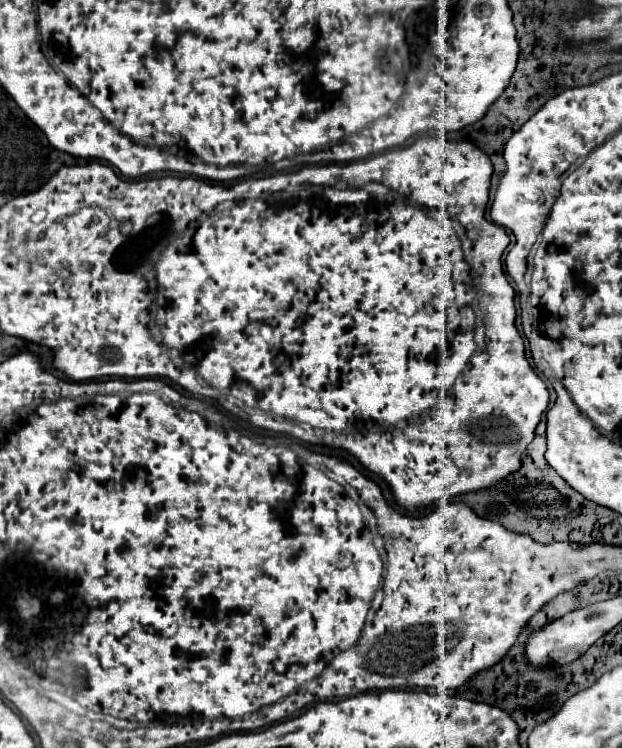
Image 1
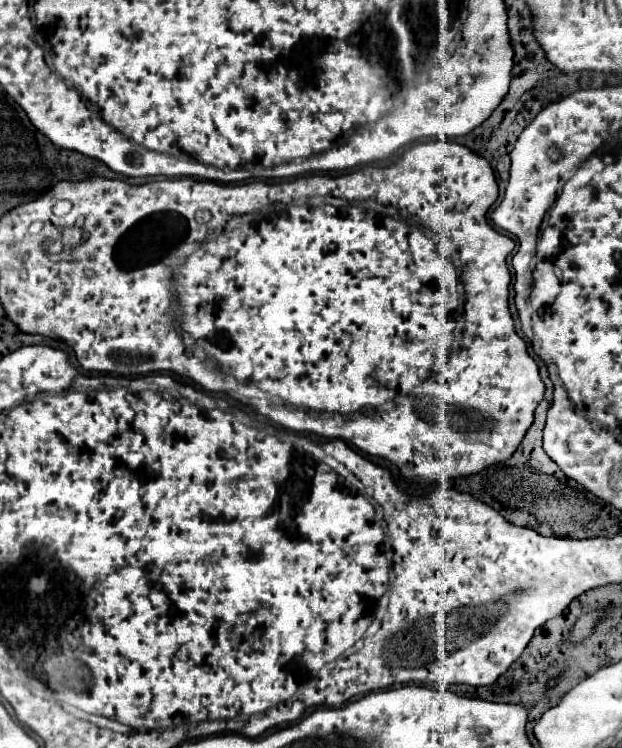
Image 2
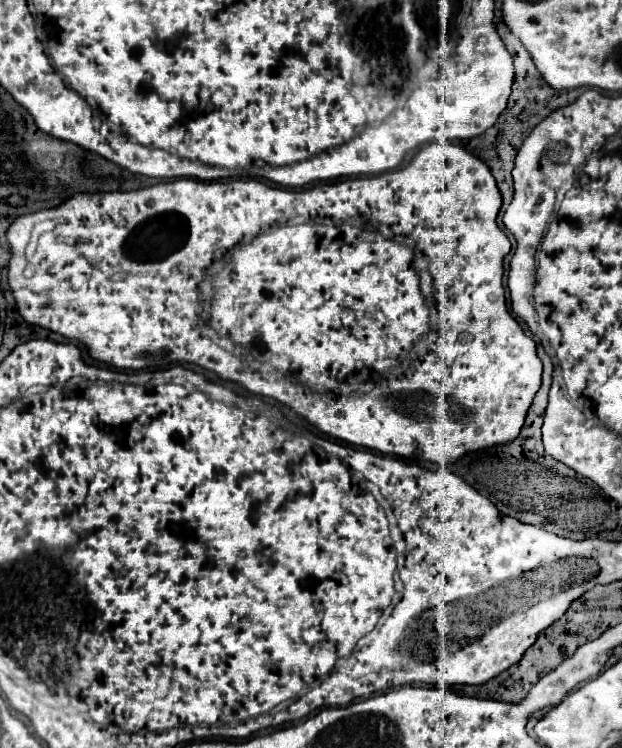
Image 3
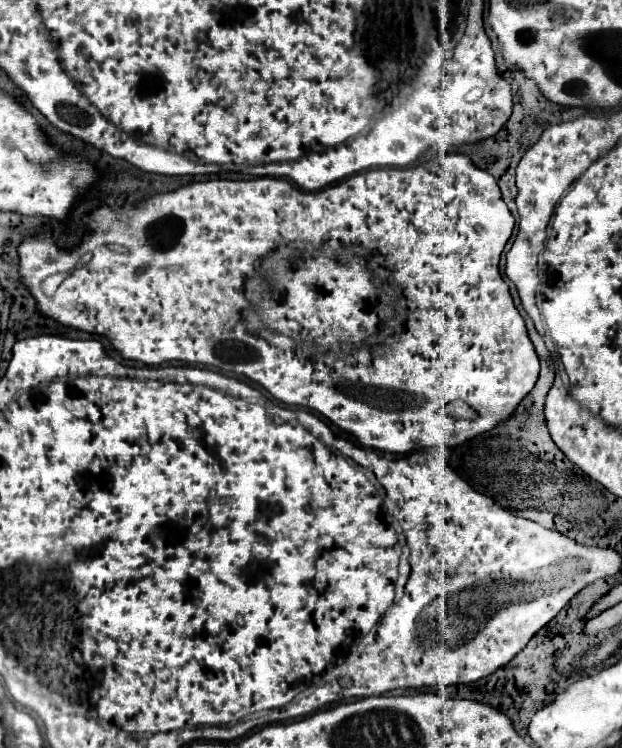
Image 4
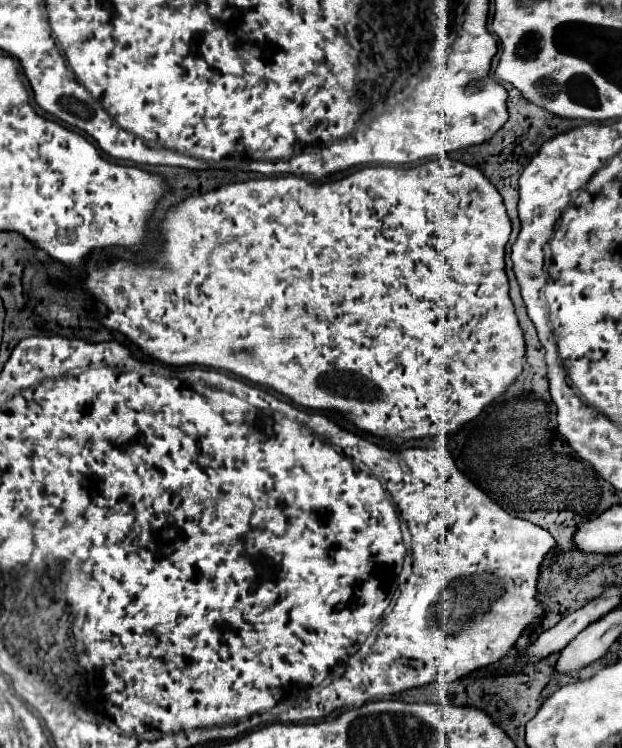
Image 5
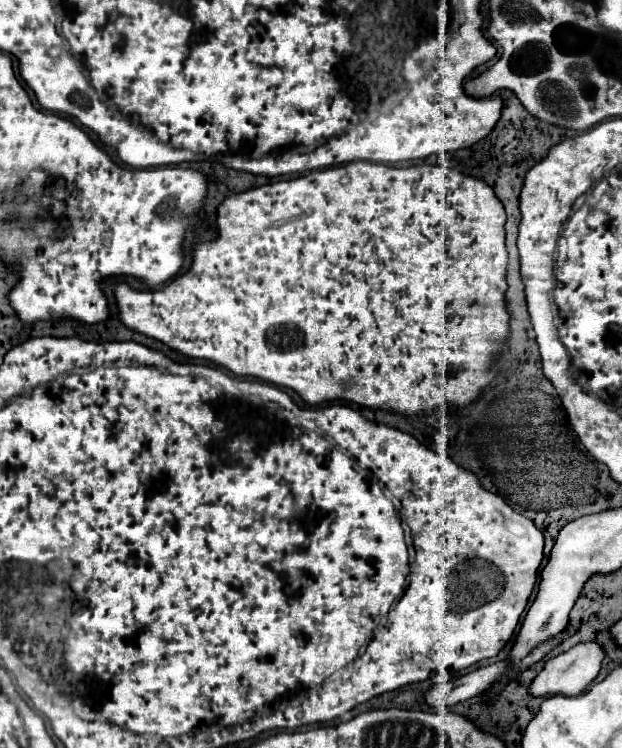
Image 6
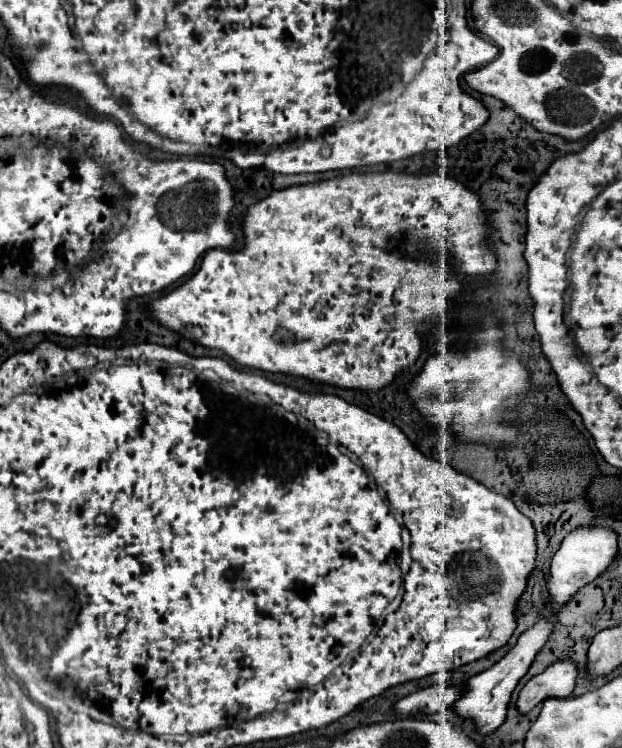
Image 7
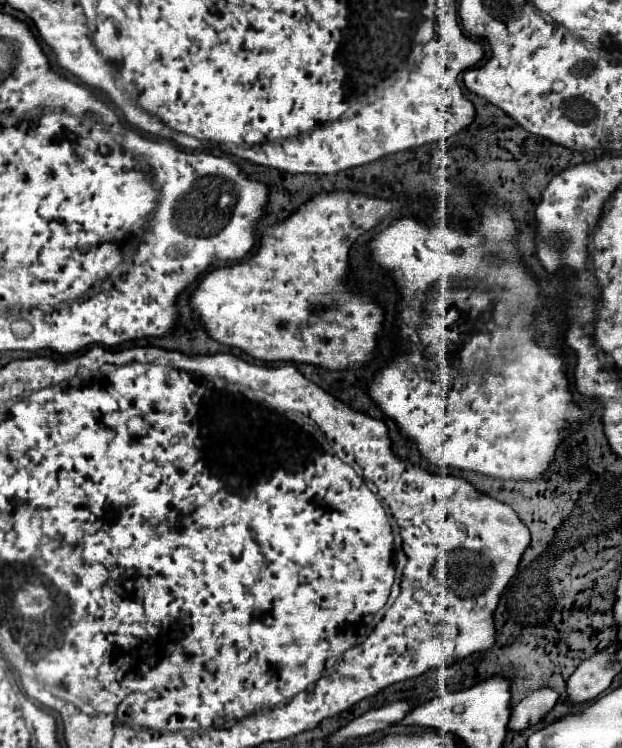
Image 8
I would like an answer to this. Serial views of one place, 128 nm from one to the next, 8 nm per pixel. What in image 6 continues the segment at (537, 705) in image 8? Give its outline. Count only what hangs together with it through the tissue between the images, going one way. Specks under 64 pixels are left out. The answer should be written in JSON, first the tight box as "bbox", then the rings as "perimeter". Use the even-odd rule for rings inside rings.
{"bbox":[528,642,604,696],"perimeter":[[[596,642],[578,644],[576,648],[570,648],[568,652],[548,660],[542,672],[532,680],[528,694],[576,696],[598,676],[602,658],[604,652]]]}

